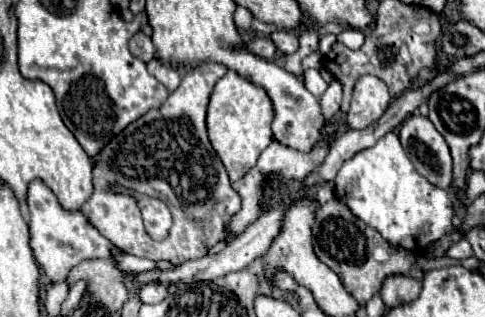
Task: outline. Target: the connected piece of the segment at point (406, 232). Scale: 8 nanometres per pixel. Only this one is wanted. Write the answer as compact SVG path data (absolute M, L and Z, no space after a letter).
M387 132L375 146L357 152L341 166L335 178L335 196L391 246L415 254L425 252L429 244L453 232L451 220L455 204L459 204L455 192L435 188L417 174L395 132Z

